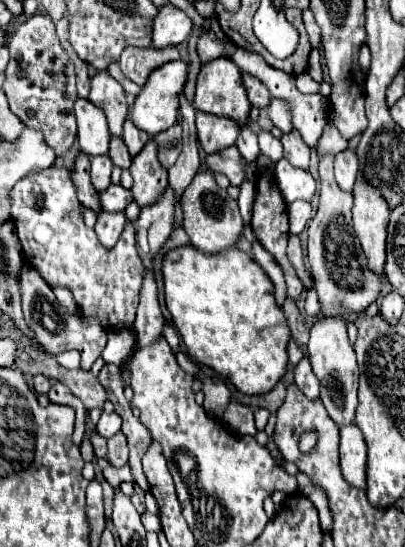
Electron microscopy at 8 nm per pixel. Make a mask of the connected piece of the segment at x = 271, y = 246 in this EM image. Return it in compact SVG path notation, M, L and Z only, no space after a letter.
M263 173L257 181L257 195L255 195L255 205L253 205L253 219L251 219L251 227L257 235L257 239L263 243L263 247L277 259L277 263L281 265L285 279L287 279L287 295L289 299L297 299L303 291L303 283L295 273L295 267L291 265L291 261L287 259L287 237L289 237L289 225L287 225L287 205L285 199L281 197L281 191L277 189L273 177L269 173Z

